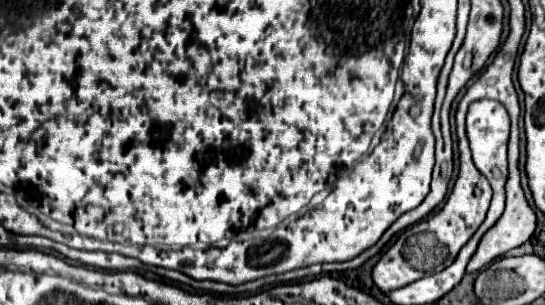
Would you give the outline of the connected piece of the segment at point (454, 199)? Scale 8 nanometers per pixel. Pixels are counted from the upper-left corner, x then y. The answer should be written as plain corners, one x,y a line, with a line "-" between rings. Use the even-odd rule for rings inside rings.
465,133
465,139
459,139
459,155
461,155
459,177
455,181
451,195
447,197
447,203
431,219
417,223
417,269
425,271
425,275
439,273
455,261
461,247
471,239
471,235
483,223
489,201
491,201
491,187
489,187
487,179
477,171
477,167
471,161
471,149
469,149
469,141
467,141
467,133
-
423,225
427,225
425,231
429,231
429,233
423,233

